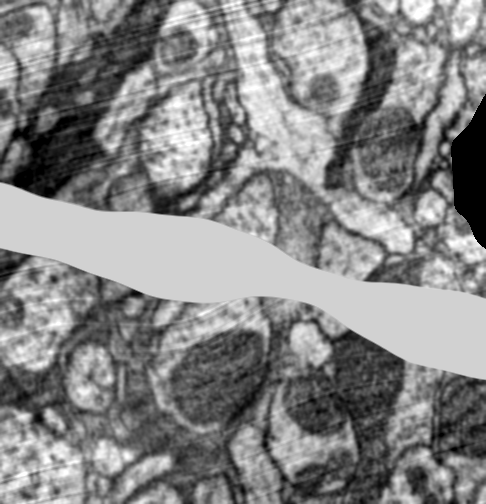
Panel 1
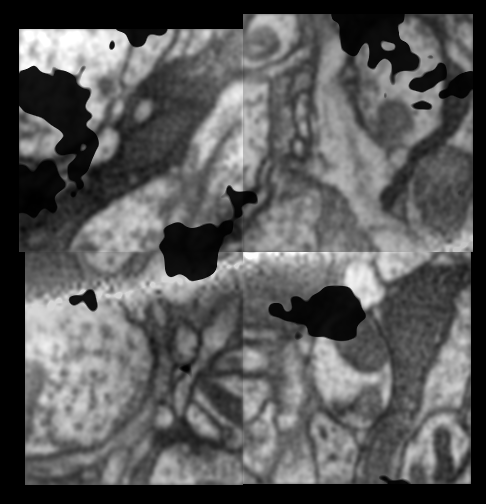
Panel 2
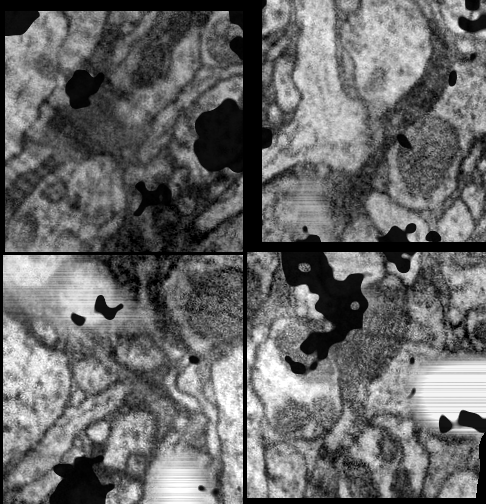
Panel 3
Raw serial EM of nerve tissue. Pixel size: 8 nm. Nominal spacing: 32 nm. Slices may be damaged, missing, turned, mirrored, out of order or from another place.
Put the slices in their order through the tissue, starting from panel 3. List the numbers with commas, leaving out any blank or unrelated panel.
3, 1, 2

